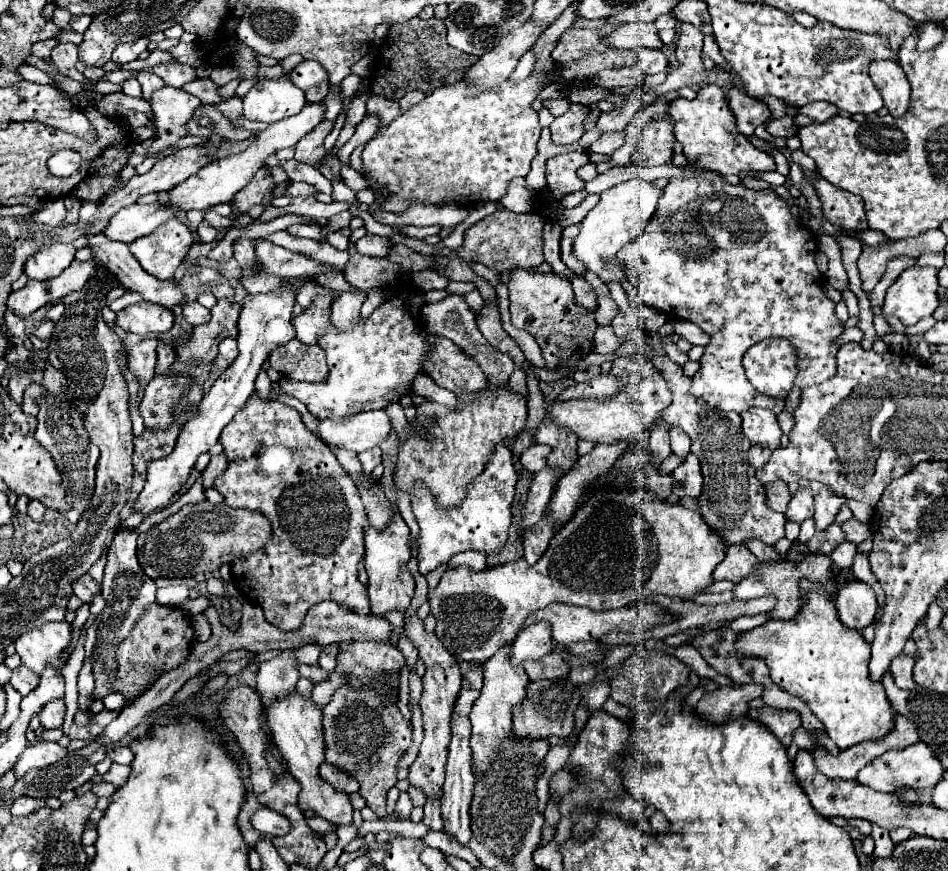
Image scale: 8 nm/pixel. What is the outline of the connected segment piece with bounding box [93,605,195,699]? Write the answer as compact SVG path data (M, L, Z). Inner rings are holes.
M151 605L147 609L145 617L141 617L141 621L137 621L137 625L133 627L131 637L125 639L125 643L121 643L117 649L117 659L119 659L117 677L109 677L101 665L95 665L95 669L93 669L95 699L103 699L111 691L121 691L127 699L135 699L139 695L139 691L149 683L153 671L157 671L157 669L169 671L169 669L175 669L177 665L181 665L181 661L185 661L193 641L195 641L195 635L189 625L189 617L183 609Z

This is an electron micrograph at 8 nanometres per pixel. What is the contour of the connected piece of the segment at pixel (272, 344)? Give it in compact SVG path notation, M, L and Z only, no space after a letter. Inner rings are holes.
M295 277L295 279L285 279L285 281L287 283L281 285L277 291L257 293L257 295L249 295L245 299L241 315L239 315L239 337L237 337L239 357L225 369L225 373L213 383L211 391L203 397L203 401L197 407L197 415L193 415L185 423L183 431L179 433L175 449L167 457L155 459L149 463L147 483L145 483L139 499L135 501L135 511L141 509L143 515L149 515L161 507L167 507L173 501L173 497L179 493L179 489L189 479L189 473L191 473L197 457L201 453L207 453L209 447L213 447L219 441L223 427L233 419L233 415L237 411L241 411L245 407L247 397L255 391L255 387L253 387L255 377L257 377L261 365L265 363L265 359L269 357L269 353L295 337L295 329L291 325L295 295L301 291L301 285L309 283L311 279Z

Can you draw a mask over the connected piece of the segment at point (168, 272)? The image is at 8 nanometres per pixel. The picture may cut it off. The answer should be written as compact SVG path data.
M169 219L153 233L133 241L129 251L137 257L137 261L141 261L141 267L149 275L157 279L171 279L175 269L185 261L191 245L191 231L181 221Z

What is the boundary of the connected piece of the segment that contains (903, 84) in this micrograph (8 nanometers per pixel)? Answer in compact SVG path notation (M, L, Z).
M877 61L869 67L869 75L879 89L887 111L899 119L909 109L909 81L895 61Z

